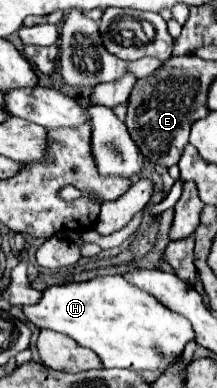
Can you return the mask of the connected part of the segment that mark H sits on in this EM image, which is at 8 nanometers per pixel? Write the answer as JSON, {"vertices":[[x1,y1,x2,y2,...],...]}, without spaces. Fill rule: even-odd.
{"vertices":[[98,276,88,282,72,282,72,284,60,284,50,286,42,292,42,300,36,306,24,306,26,318,36,324,38,328,48,328,54,332,62,332,66,336,72,336,80,346,92,348,104,368,128,368,128,370,160,370,166,372,176,358,182,356,184,346,194,340,194,330,190,320,184,316,168,310,164,304,160,304,150,292,134,286,124,276]]}

